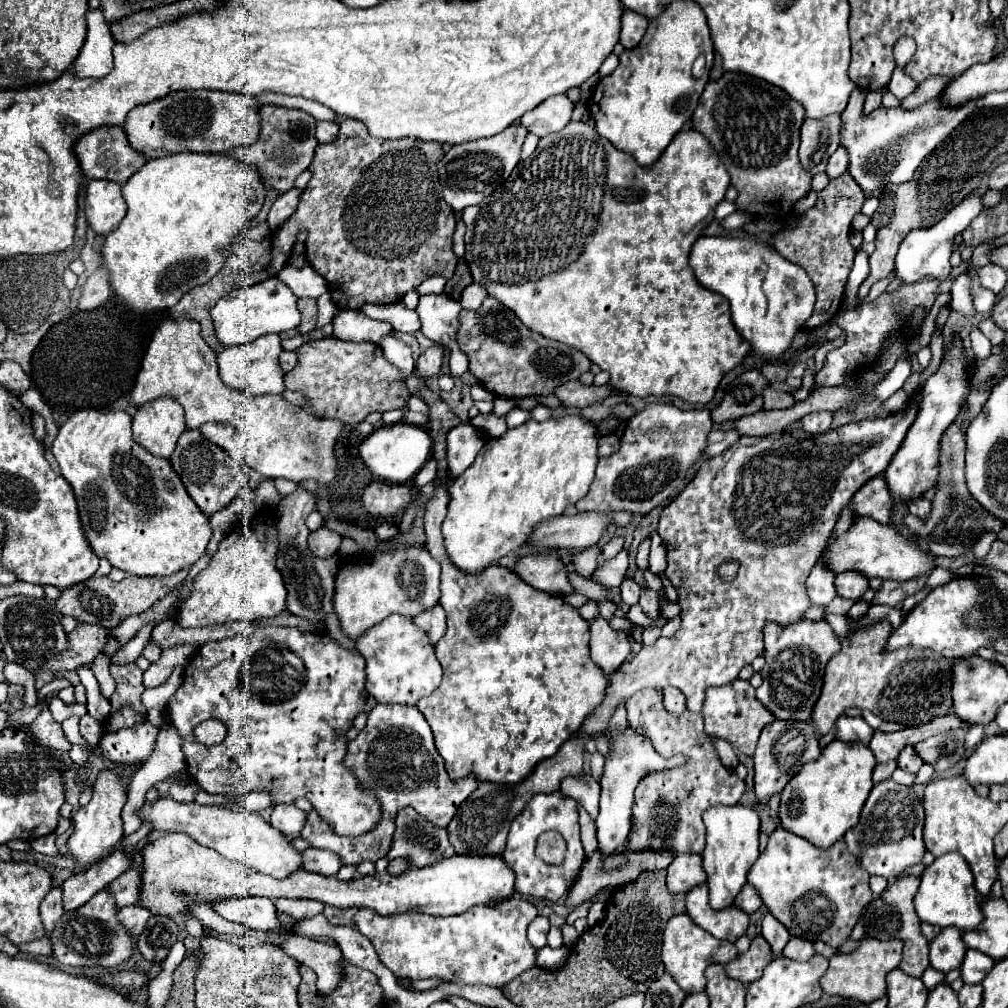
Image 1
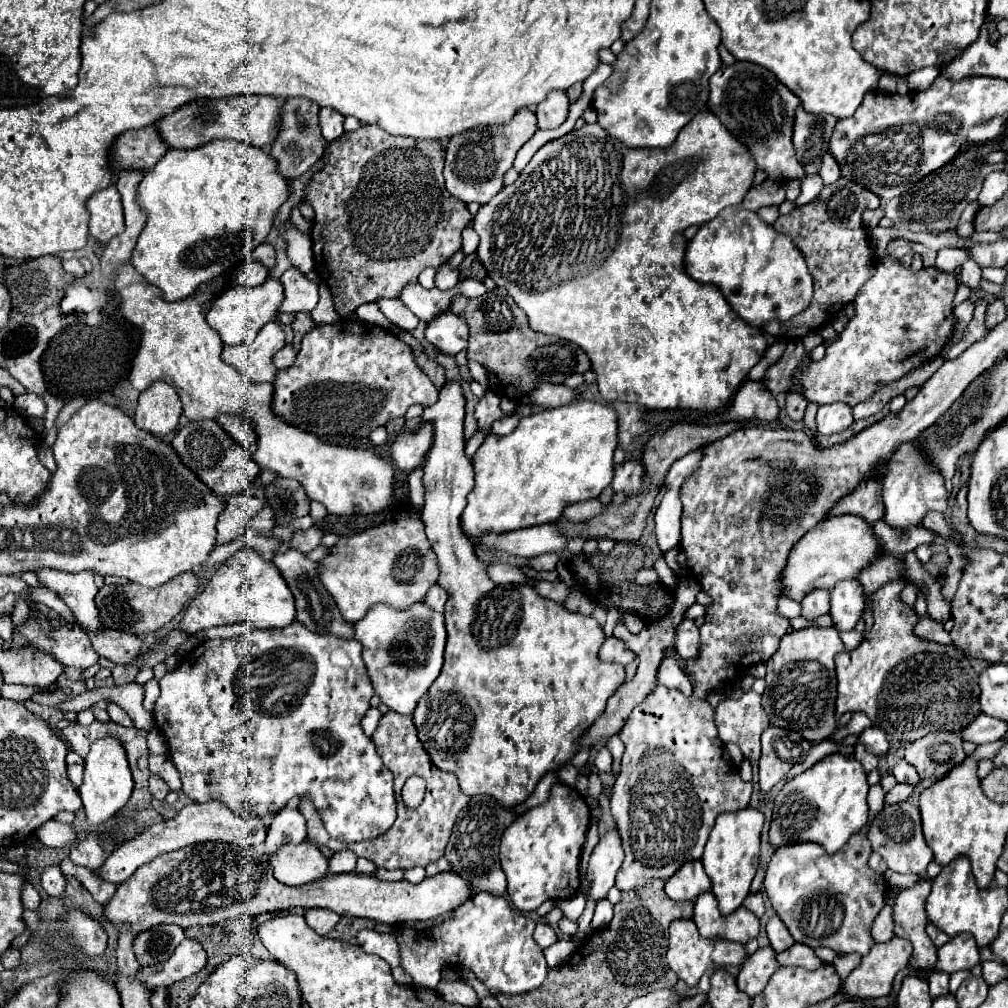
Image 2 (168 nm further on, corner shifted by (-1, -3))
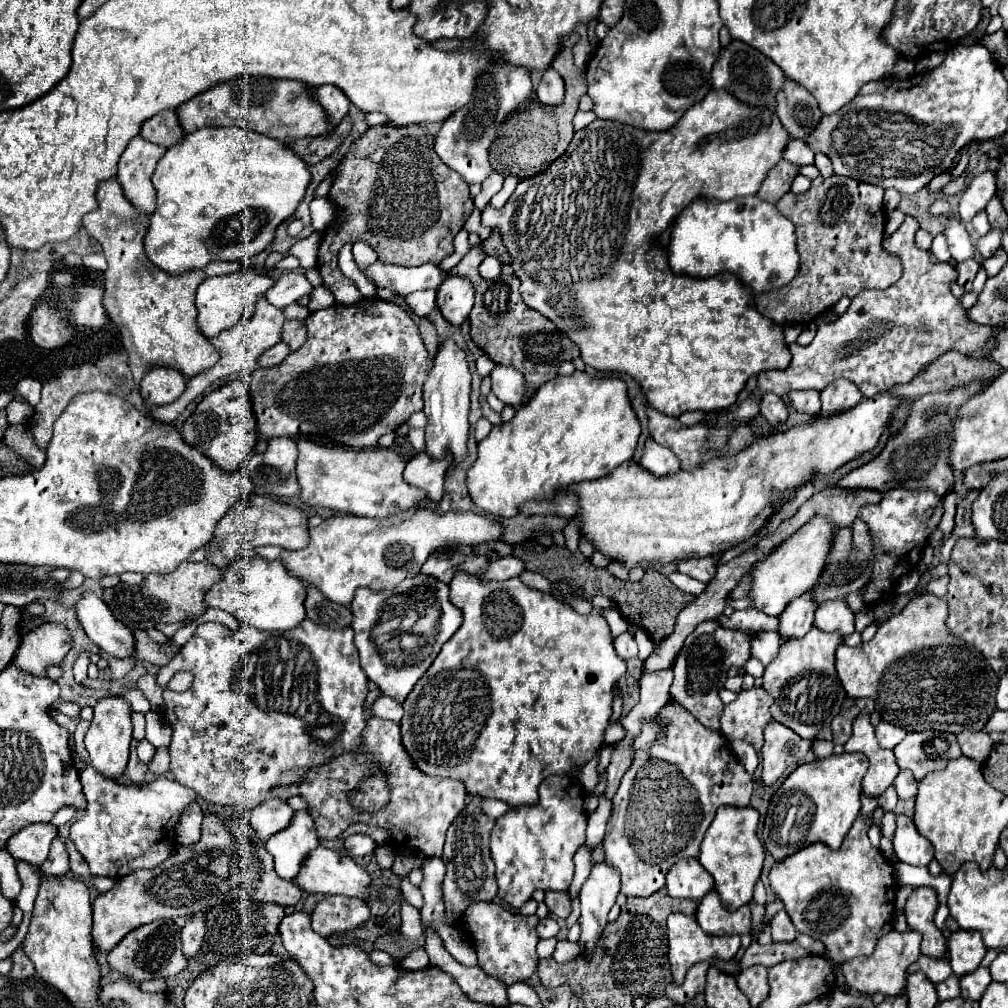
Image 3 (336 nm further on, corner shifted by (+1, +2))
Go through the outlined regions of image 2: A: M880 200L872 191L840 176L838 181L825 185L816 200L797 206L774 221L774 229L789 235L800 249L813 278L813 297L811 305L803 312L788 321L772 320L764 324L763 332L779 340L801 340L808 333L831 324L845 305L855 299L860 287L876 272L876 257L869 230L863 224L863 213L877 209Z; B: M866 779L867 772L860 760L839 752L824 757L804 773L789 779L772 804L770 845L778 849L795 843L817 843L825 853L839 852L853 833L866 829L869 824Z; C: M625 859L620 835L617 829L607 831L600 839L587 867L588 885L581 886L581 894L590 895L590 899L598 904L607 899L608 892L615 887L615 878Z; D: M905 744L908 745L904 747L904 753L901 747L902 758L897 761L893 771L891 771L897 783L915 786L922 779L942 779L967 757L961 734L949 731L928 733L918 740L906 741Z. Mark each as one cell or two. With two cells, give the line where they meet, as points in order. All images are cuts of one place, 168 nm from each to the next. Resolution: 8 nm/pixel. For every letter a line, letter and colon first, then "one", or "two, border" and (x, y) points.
A: one
B: one
C: one
D: two, border (902, 757), (914, 767), (921, 779)

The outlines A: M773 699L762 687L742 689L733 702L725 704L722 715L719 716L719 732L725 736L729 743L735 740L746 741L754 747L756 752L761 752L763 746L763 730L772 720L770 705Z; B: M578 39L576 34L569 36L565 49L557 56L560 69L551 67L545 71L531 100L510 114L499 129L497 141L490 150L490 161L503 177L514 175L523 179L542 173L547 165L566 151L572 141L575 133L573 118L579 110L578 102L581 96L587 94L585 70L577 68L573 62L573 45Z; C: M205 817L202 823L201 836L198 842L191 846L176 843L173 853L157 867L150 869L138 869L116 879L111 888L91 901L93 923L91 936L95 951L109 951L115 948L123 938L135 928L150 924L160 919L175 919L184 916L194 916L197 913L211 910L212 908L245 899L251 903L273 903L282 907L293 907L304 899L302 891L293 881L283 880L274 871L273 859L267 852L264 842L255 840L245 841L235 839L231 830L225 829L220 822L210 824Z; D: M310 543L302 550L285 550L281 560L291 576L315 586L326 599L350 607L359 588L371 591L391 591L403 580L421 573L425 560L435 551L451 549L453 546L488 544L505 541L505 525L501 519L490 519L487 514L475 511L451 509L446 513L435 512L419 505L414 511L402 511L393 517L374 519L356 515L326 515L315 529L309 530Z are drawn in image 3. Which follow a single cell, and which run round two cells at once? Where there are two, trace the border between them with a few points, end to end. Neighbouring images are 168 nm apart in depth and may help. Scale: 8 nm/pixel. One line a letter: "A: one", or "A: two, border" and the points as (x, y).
A: one
B: two, border (558, 70), (558, 74), (564, 83), (563, 102), (556, 106), (544, 106), (534, 96)
C: one
D: one

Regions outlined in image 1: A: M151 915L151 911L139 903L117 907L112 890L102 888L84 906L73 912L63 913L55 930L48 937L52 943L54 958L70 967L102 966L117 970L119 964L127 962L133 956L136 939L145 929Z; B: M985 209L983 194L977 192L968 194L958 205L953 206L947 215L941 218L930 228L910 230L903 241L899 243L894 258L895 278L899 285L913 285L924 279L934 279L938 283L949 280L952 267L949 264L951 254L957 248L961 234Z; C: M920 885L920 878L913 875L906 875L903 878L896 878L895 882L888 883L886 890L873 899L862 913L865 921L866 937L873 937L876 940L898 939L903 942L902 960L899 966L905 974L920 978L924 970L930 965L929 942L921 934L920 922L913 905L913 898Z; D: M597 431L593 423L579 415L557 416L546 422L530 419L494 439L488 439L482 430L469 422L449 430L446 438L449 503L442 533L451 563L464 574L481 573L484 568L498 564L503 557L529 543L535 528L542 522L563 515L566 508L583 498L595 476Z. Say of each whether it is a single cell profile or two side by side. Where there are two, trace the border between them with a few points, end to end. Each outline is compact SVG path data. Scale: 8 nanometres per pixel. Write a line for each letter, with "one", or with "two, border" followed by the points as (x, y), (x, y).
A: two, border (120, 907), (117, 913), (118, 919), (136, 938)
B: one
C: one
D: two, border (488, 439), (478, 450), (472, 462), (458, 476), (449, 481)

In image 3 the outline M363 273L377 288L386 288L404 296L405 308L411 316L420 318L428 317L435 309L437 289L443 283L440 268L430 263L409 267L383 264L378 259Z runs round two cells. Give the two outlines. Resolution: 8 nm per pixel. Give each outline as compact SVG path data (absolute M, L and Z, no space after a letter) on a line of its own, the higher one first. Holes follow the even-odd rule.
M378 259L363 273L377 288L386 288L404 297L421 290L438 289L443 283L440 268L430 263L409 267L383 264Z
M437 289L413 292L413 294L405 296L404 302L406 303L404 306L407 308L411 316L416 315L420 318L428 317L430 311L435 309L436 294Z

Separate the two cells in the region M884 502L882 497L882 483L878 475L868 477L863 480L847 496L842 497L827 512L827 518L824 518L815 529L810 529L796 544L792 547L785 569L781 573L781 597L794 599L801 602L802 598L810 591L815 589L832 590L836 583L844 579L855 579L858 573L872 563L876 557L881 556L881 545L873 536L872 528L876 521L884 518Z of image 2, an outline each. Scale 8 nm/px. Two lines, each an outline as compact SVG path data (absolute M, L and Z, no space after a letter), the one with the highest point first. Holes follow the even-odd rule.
M878 475L863 480L847 496L842 497L827 512L827 517L838 515L853 515L864 519L873 526L876 521L884 518L884 502L882 497L882 483Z
M853 515L824 518L792 547L781 573L781 597L801 602L815 589L832 590L844 579L855 579L866 565L881 555L881 545L864 519Z

